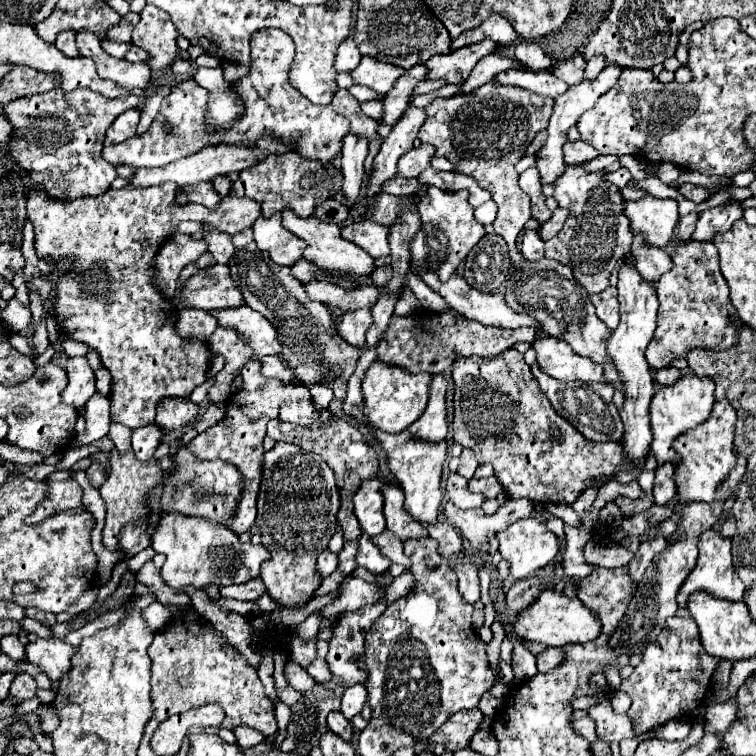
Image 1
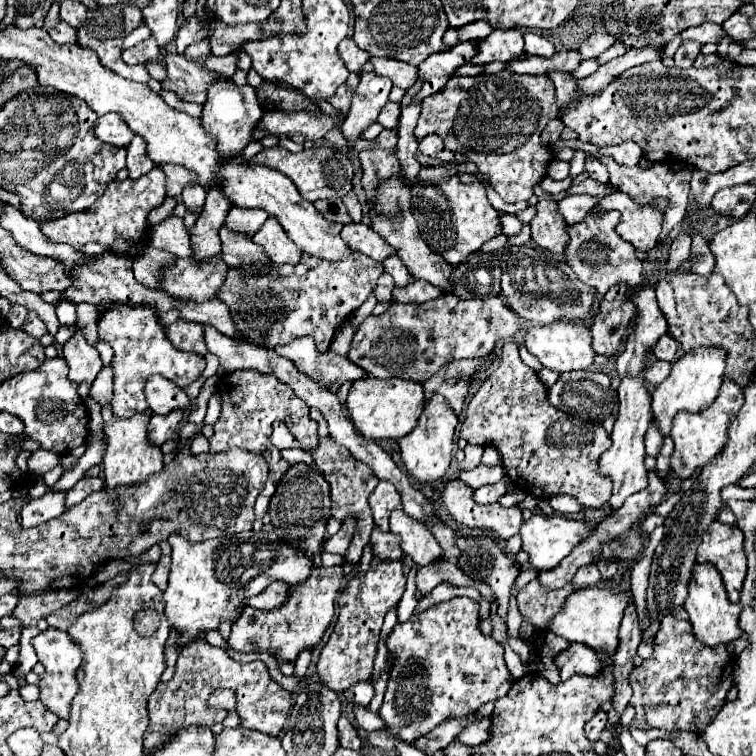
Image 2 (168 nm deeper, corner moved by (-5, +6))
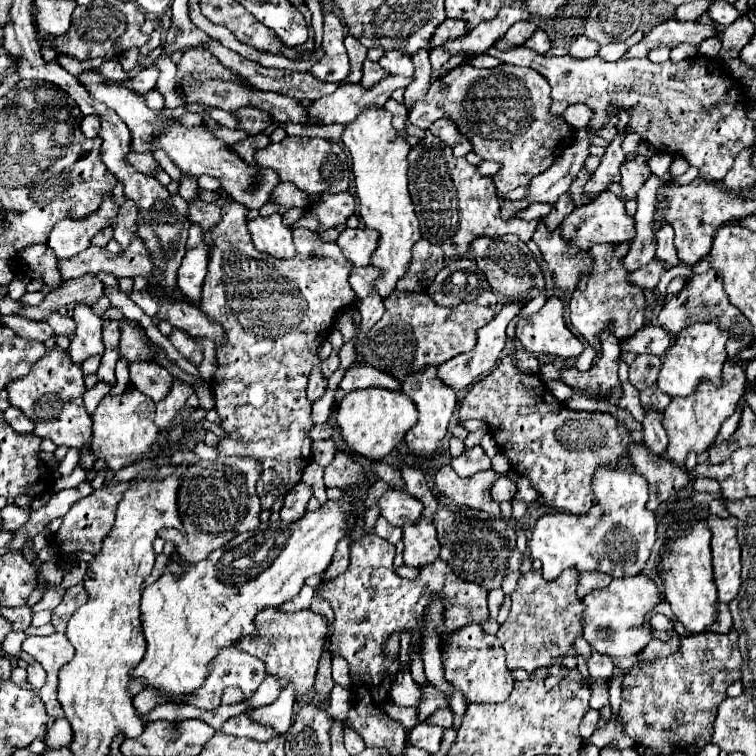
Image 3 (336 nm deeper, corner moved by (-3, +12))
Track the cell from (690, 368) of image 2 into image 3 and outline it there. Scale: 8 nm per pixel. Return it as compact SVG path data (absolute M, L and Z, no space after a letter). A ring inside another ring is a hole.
M703 322L703 324L691 324L687 328L683 328L677 336L675 336L675 344L665 352L665 360L657 378L659 388L669 394L669 396L689 396L689 392L693 392L693 388L703 380L711 380L711 382L721 382L721 368L723 362L727 360L727 352L725 352L725 342L729 340L731 332L721 328L719 324L711 324L711 322Z

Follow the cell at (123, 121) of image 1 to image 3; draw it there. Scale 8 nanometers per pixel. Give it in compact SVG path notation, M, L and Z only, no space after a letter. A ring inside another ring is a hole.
M83 116L81 120L81 132L87 136L87 138L95 138L99 134L99 116Z

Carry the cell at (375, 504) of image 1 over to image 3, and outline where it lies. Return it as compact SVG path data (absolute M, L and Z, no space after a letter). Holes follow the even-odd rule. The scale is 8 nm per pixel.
M395 488L387 490L379 500L381 514L395 526L403 526L405 520L417 522L423 512L423 504L419 504L417 498L413 498L407 490Z

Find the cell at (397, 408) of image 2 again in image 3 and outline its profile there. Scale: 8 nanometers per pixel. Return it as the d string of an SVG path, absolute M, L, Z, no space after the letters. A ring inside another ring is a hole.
M365 388L345 394L337 406L335 422L349 454L357 454L367 460L383 460L417 422L417 412L415 404L411 404L411 400L401 394L401 390L385 392L383 388Z

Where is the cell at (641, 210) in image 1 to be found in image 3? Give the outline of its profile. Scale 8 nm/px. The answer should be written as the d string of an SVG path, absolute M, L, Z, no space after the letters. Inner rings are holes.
M609 190L601 192L597 200L591 204L585 204L583 208L573 210L561 224L561 238L573 244L571 254L577 252L589 252L593 244L619 244L635 238L635 220L627 216L623 202Z

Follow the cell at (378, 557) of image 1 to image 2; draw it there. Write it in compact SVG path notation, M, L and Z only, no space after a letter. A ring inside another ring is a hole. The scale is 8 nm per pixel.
M377 526L371 532L373 556L379 560L401 560L403 550L401 550L399 542L401 542L401 538L397 538L397 534L381 532L381 530L377 530Z

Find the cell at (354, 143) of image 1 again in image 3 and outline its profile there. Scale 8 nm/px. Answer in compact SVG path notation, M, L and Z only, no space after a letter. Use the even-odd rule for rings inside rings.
M369 58L363 62L363 78L361 78L363 86L371 86L371 84L379 82L385 76L387 76L387 70L383 70L379 66L379 62L371 62Z

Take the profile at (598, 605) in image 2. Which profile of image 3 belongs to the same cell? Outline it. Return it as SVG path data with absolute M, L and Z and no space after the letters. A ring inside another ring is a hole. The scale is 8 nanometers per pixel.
M639 574L631 578L615 578L607 588L593 590L583 598L583 604L587 606L583 612L587 622L587 632L583 638L599 654L607 654L611 658L629 658L641 652L647 642L653 640L653 634L645 626L645 620L659 602L661 590L649 576Z

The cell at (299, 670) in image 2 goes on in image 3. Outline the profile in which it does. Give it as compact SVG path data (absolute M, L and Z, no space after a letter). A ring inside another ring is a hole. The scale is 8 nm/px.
M287 688L281 692L281 696L273 704L269 704L265 708L249 710L247 716L251 722L269 726L277 732L277 736L283 736L291 728L293 702L295 702L295 692L291 692L291 688Z

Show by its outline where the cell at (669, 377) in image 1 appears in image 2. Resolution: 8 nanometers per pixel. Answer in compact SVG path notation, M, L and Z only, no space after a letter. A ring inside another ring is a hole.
M657 360L655 364L651 364L651 366L649 366L649 370L647 370L645 378L647 378L647 382L649 382L649 384L659 384L659 382L663 382L663 380L669 376L669 372L671 372L671 362Z

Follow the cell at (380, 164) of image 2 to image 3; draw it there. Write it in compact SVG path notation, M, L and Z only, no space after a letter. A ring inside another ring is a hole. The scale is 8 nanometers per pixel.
M379 106L365 108L353 122L345 124L341 136L353 160L359 216L365 228L373 228L379 232L379 246L371 256L371 266L379 268L381 272L381 276L373 282L373 288L383 300L391 296L397 280L407 274L411 262L411 248L417 240L421 240L419 220L407 190L407 154L411 150L411 144L397 134L391 118L393 116Z

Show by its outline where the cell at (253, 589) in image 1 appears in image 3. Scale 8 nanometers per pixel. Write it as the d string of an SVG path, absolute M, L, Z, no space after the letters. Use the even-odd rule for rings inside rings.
M303 586L301 592L293 600L287 600L287 604L283 604L279 610L285 610L285 612L307 610L311 606L311 600L313 600L313 588L311 586Z

